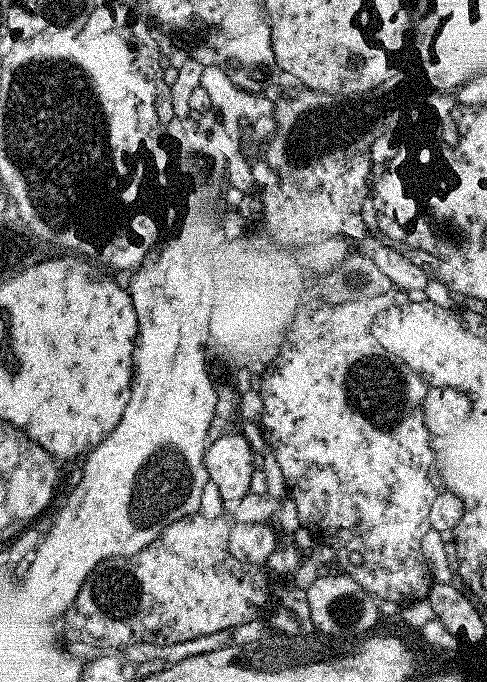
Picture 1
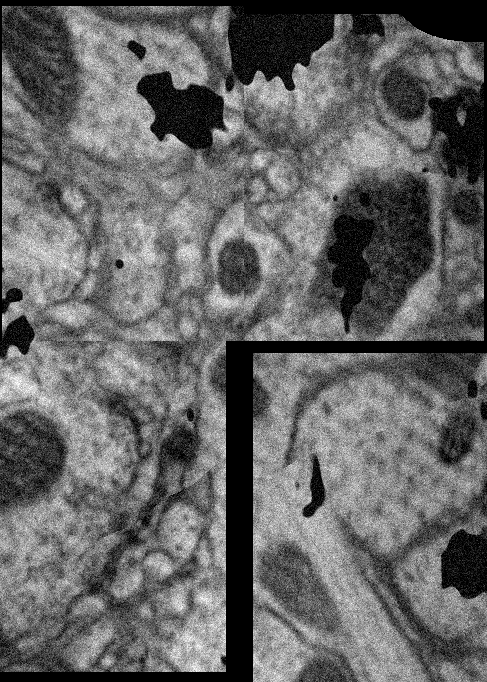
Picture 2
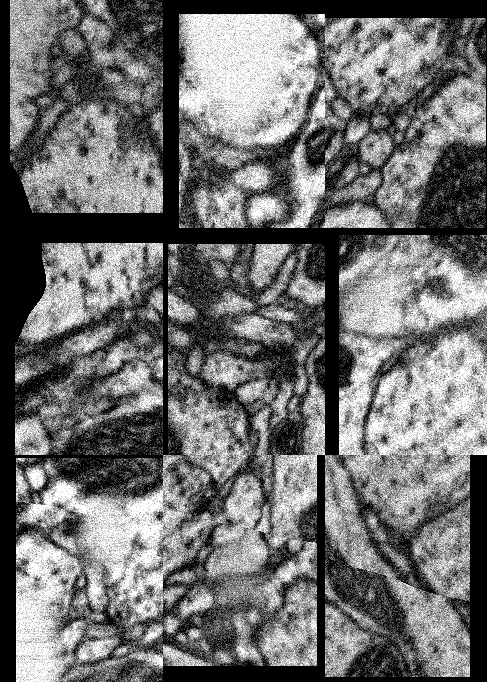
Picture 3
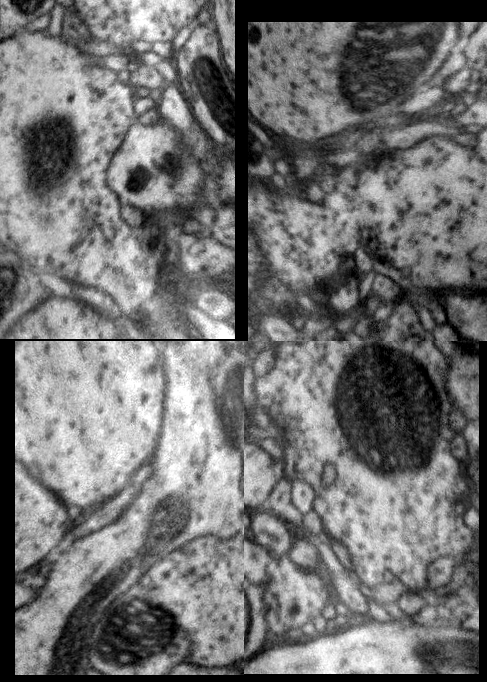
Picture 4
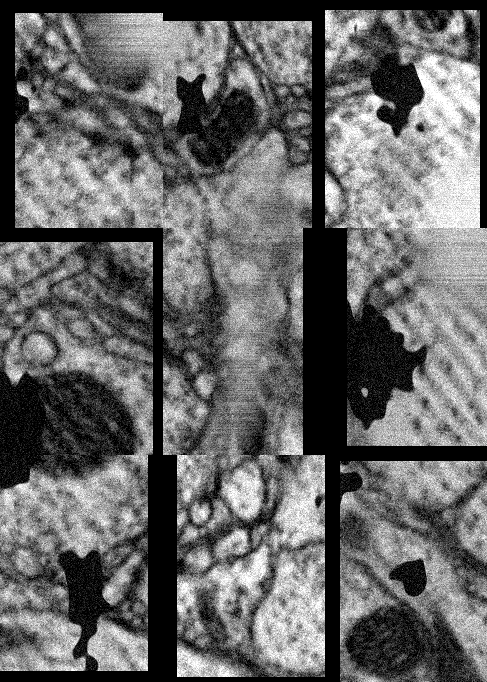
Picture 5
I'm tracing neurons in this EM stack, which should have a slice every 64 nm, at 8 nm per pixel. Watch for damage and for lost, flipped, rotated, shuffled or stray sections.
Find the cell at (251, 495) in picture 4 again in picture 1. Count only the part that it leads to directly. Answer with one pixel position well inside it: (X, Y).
(230, 463)

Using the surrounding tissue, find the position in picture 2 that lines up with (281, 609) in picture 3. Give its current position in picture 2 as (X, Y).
(190, 616)

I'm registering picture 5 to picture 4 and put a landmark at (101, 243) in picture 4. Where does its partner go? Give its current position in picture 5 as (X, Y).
(376, 237)

